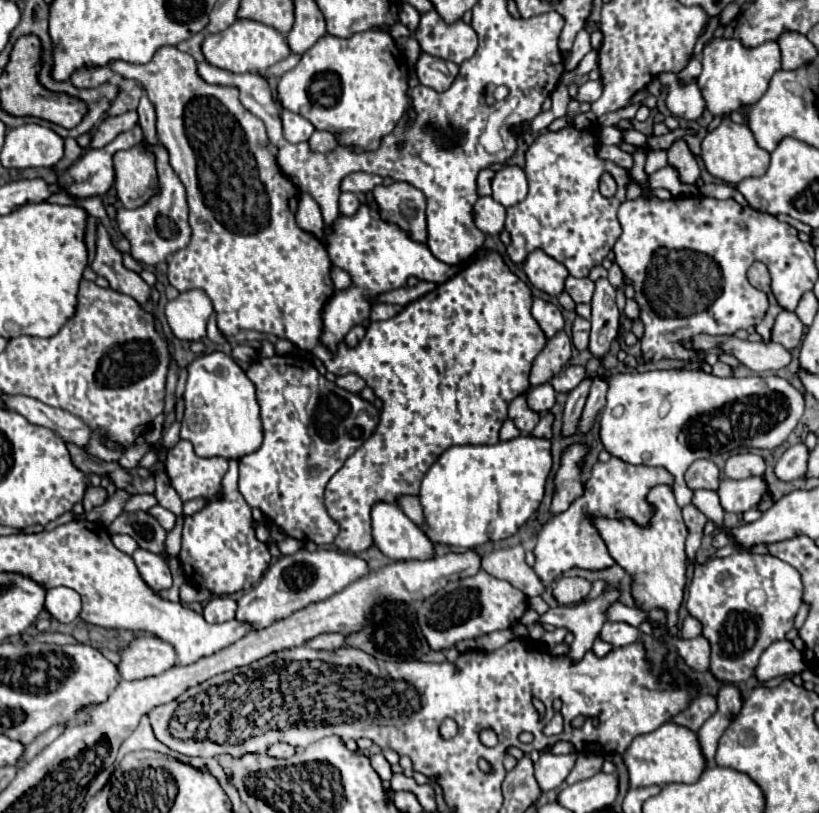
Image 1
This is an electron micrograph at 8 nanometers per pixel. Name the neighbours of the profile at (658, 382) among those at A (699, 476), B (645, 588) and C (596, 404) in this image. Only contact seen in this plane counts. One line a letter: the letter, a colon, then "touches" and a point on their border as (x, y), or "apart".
A: touches (687, 469)
B: touches (675, 496)
C: touches (607, 388)

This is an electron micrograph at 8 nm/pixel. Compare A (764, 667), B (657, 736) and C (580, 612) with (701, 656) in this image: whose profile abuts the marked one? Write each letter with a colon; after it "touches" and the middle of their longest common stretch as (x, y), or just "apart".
A: apart
B: apart
C: apart

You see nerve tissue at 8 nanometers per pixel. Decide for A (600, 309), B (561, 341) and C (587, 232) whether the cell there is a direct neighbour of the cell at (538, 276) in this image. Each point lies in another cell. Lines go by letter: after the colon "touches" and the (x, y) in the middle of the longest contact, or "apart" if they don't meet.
A: apart
B: apart
C: touches (547, 255)

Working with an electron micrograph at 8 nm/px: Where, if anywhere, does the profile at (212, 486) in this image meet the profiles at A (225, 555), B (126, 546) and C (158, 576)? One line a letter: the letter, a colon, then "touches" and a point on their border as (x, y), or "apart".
A: touches (224, 475)
B: apart
C: apart

